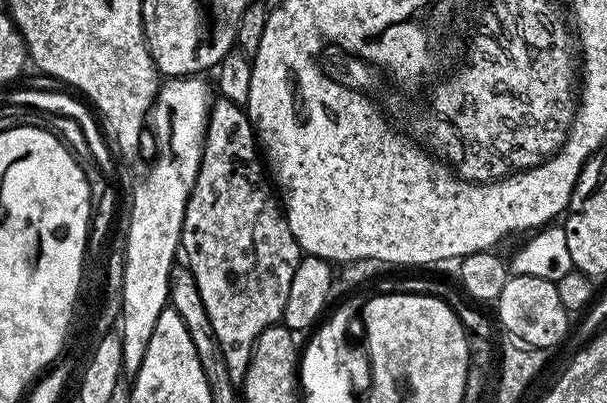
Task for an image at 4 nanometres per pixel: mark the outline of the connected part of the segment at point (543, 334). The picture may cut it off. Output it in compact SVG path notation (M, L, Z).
M509 276L506 287L502 287L502 295L494 303L494 309L509 333L508 337L533 349L550 351L568 333L570 314L562 307L562 299L558 299L554 281Z

